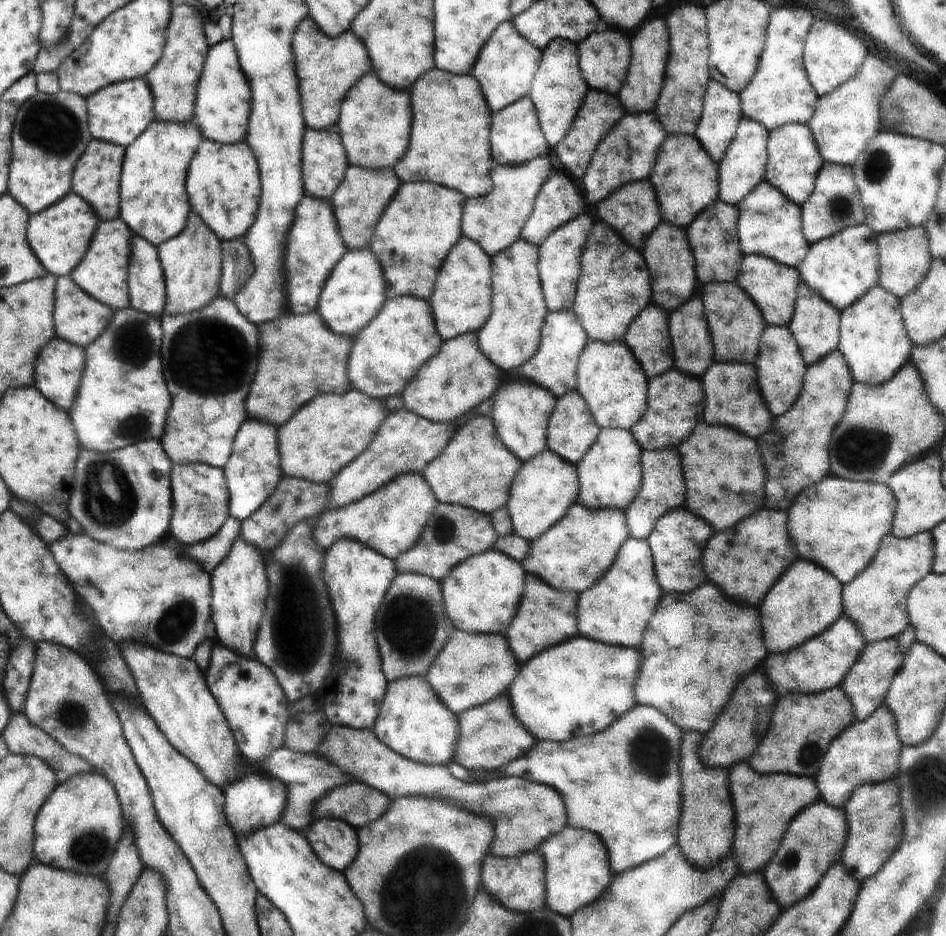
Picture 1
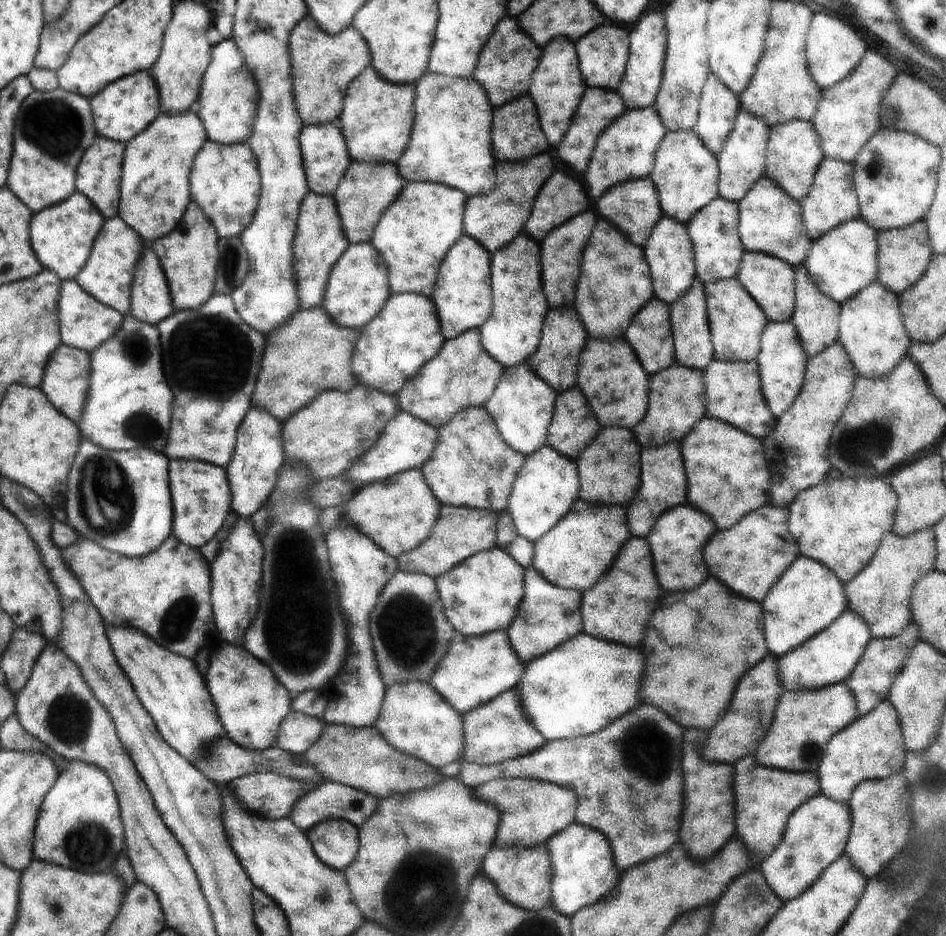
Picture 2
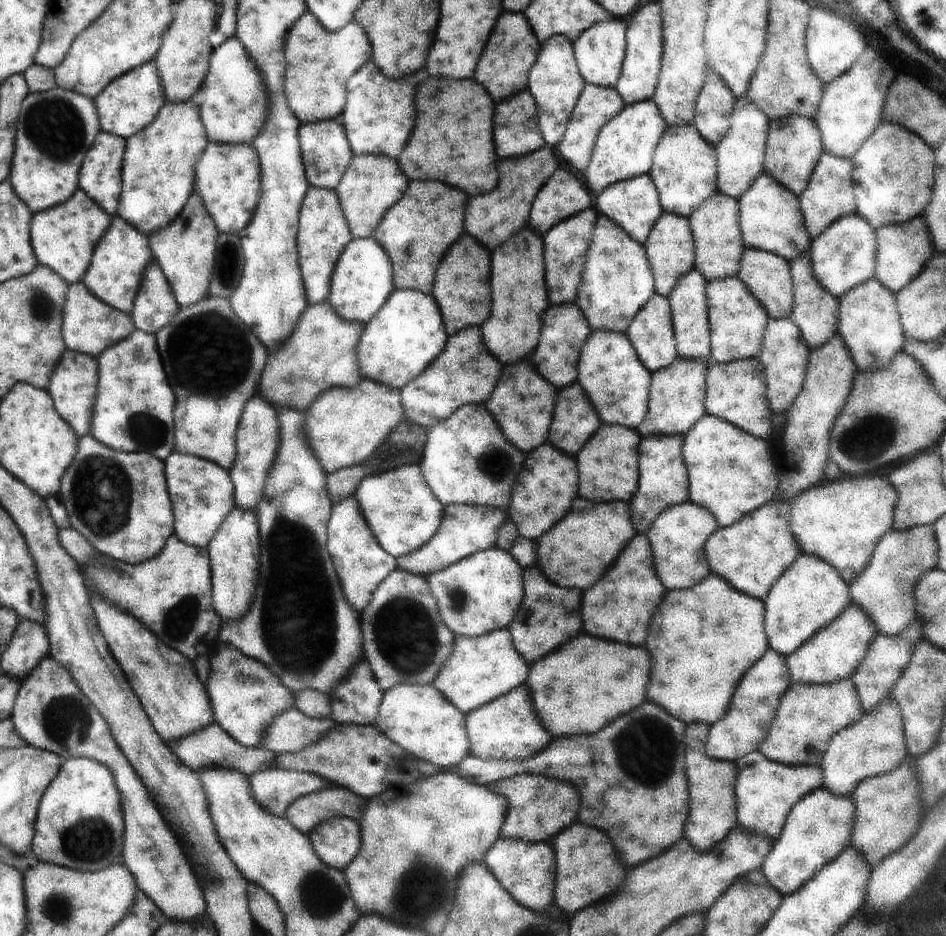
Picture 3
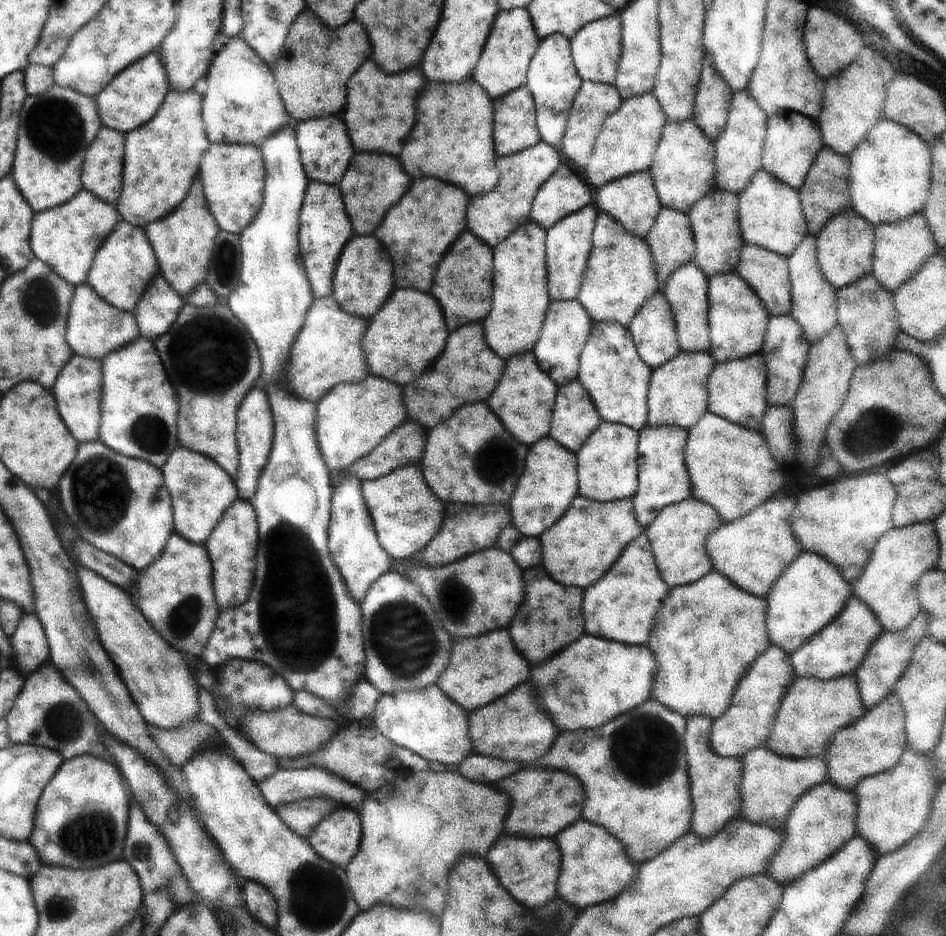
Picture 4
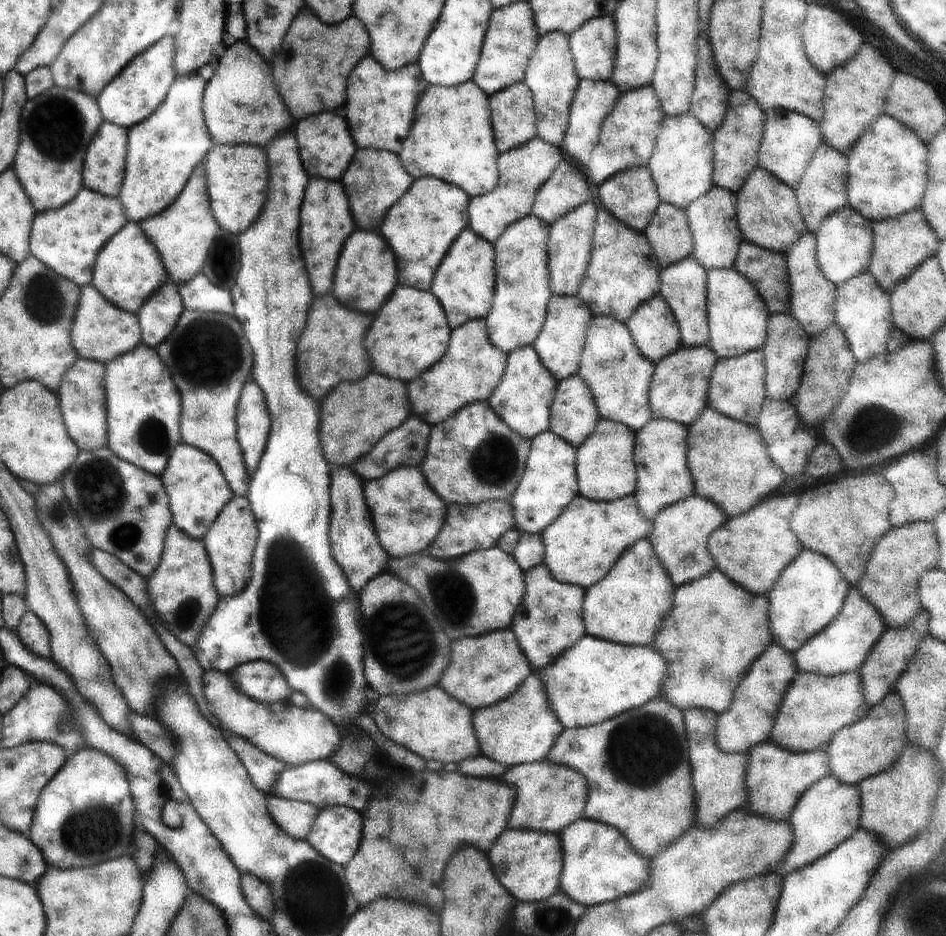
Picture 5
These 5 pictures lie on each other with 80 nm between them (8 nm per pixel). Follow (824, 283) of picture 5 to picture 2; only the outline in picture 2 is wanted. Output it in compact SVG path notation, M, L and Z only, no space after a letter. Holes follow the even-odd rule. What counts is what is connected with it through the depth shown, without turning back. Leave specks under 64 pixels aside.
M802 264L799 271L796 272L796 312L793 312L791 321L810 358L820 354L825 348L836 344L836 340L839 340L838 327L840 326L840 319L838 318L838 312L841 312L840 306L816 286L815 282L810 278L808 270Z

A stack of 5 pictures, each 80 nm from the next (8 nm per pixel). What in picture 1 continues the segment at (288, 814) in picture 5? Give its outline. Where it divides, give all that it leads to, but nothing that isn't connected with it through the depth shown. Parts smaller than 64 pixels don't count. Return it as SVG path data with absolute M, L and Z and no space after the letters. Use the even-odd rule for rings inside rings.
M352 782L342 785L329 791L316 805L313 810L313 821L331 818L342 819L344 822L354 826L355 829L362 829L378 818L385 816L390 810L391 798L379 791L376 787L368 786L360 782Z

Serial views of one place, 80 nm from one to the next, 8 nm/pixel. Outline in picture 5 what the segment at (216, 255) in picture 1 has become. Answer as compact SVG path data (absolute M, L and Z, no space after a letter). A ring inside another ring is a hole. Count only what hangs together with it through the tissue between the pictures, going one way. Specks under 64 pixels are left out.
M200 164L198 170L194 170L194 178L189 178L190 186L185 186L186 194L180 194L176 201L162 213L140 223L161 254L165 269L168 271L168 280L175 285L190 281L195 275L203 272L210 246L218 232L217 219L212 216L212 210L210 210L204 168L205 166Z

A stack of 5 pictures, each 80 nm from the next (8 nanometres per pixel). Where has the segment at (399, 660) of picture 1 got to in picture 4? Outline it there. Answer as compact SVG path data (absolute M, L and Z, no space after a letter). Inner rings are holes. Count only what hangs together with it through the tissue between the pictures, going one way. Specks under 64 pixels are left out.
M392 570L377 578L365 594L360 604L365 646L363 676L382 696L434 685L450 664L450 634L430 604L418 583Z

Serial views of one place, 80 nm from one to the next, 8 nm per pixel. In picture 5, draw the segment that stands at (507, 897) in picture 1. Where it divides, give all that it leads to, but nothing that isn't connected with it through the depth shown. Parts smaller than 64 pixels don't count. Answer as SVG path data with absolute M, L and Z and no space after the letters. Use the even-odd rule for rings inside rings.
M506 828L487 854L501 885L506 887L518 902L544 901L560 891L564 848L561 846L559 834Z

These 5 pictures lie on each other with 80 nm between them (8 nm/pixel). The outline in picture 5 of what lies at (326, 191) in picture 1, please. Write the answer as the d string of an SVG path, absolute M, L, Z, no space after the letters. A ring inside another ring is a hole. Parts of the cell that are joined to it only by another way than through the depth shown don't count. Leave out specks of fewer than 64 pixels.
M339 112L313 114L295 122L293 130L300 146L301 162L308 175L327 181L340 181L356 152L353 135L344 115Z

